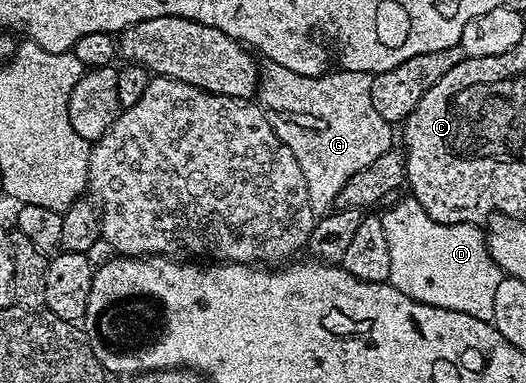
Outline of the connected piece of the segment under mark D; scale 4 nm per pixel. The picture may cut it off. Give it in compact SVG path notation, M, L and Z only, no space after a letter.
M405 196L387 214L381 215L384 224L384 236L388 236L388 260L392 260L390 285L404 292L417 302L432 304L436 308L452 308L452 312L468 312L485 322L494 321L496 308L496 288L504 276L486 247L486 234L481 225L465 222L464 224L442 224L432 220L424 208L412 196Z

